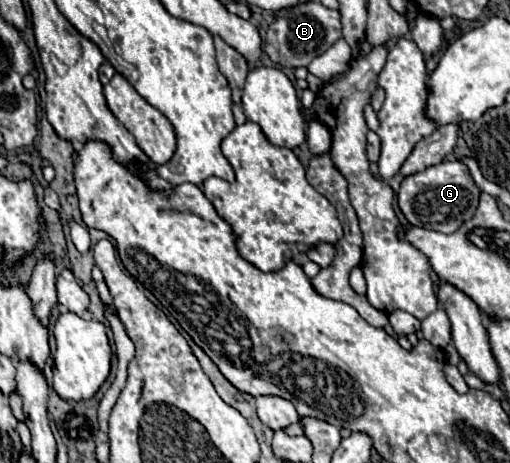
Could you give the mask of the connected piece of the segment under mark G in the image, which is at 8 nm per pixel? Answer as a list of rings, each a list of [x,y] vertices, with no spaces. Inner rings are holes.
[[[442,161],[420,173],[404,177],[396,201],[410,225],[442,233],[454,233],[462,223],[474,217],[478,207],[478,197],[480,189],[472,181],[468,167],[460,161]]]

